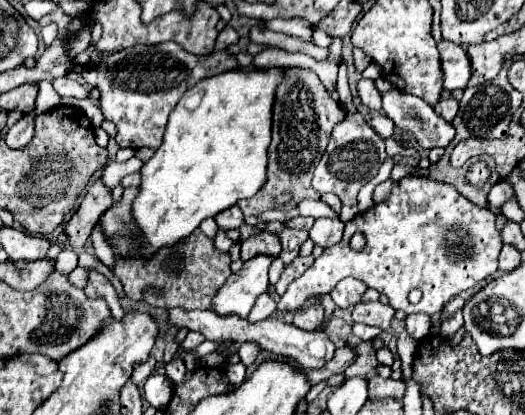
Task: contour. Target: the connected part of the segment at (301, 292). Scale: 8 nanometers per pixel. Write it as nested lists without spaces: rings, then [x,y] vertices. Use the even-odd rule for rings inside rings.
[[[402,178],[394,182],[392,192],[384,202],[374,204],[364,214],[352,218],[352,222],[346,222],[344,238],[338,244],[324,248],[324,254],[316,258],[314,264],[288,286],[284,296],[278,300],[278,310],[298,310],[306,298],[316,294],[328,294],[342,278],[352,276],[362,280],[368,288],[386,294],[394,310],[402,310],[406,314],[414,314],[414,312],[434,314],[442,310],[460,292],[492,276],[498,268],[500,250],[502,250],[502,238],[500,232],[496,230],[496,216],[490,210],[472,204],[468,198],[456,192],[452,184],[436,182],[430,178]],[[354,232],[362,232],[366,238],[366,244],[360,250],[354,250],[350,246],[350,238]],[[414,288],[422,292],[422,300],[418,304],[408,302],[408,294]]]

